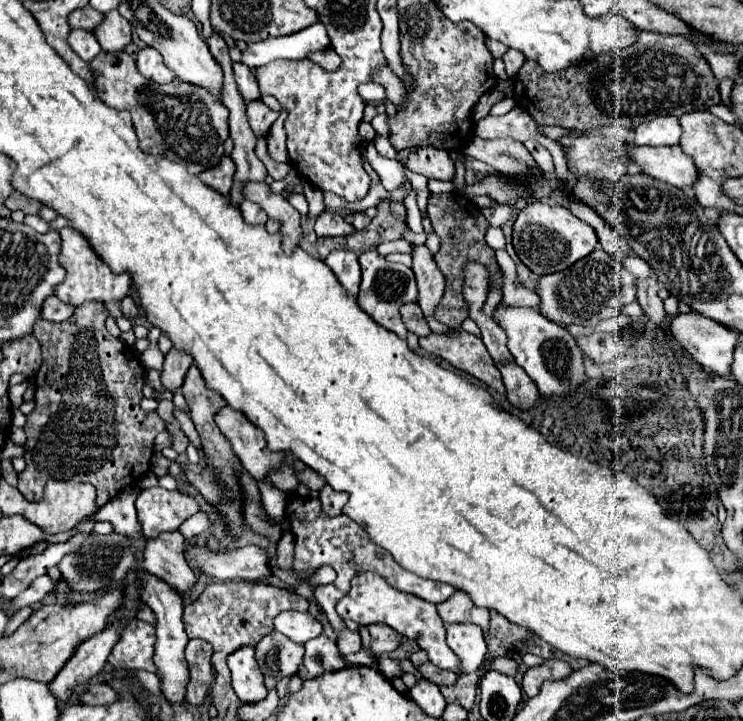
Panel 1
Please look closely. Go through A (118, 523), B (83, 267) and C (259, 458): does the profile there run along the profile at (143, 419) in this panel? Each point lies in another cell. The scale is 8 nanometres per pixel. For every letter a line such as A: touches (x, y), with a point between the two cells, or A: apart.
A: touches (118, 494)
B: touches (90, 301)
C: apart

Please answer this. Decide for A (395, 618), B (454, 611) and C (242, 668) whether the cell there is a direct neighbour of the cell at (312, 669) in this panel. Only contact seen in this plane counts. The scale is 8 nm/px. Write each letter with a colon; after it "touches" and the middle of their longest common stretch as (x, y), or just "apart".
A: apart
B: apart
C: apart

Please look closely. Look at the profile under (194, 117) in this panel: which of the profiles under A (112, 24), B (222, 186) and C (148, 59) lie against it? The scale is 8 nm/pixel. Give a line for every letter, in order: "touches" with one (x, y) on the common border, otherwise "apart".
A: touches (114, 51)
B: touches (211, 166)
C: touches (150, 79)

